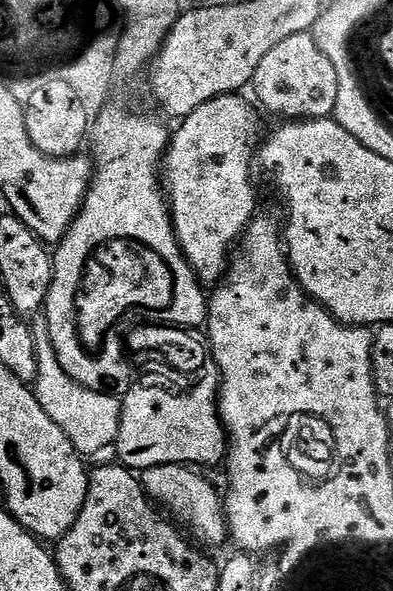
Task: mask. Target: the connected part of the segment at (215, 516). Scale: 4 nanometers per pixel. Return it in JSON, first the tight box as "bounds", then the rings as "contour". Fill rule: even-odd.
{"bounds":[140,464,228,544],"contour":[[[160,464],[145,469],[140,479],[147,496],[161,505],[183,529],[190,528],[189,535],[195,541],[203,540],[206,544],[227,543],[228,529],[223,497],[198,472],[201,471],[197,467],[188,464]]]}

